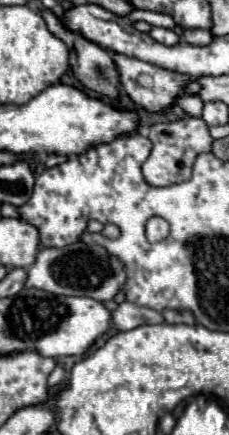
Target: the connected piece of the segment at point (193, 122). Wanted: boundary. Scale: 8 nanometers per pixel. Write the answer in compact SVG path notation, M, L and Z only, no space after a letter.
M186 115L184 119L178 121L168 121L168 123L156 123L148 129L148 139L154 143L150 157L142 165L142 173L146 181L154 187L166 187L174 183L188 181L192 177L192 165L194 159L200 153L212 151L212 137L208 131L208 125L202 117L190 117Z

